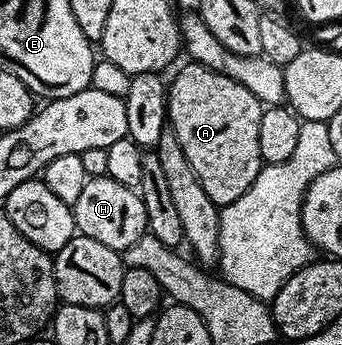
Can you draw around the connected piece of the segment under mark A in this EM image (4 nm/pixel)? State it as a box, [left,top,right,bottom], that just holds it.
[167,64,264,208]

